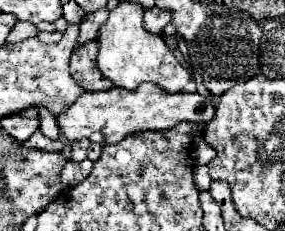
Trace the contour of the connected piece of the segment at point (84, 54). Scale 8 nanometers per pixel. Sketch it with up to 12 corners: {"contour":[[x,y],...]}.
{"contour":[[98,41],[76,47],[70,73],[86,91],[114,87],[96,65]]}

